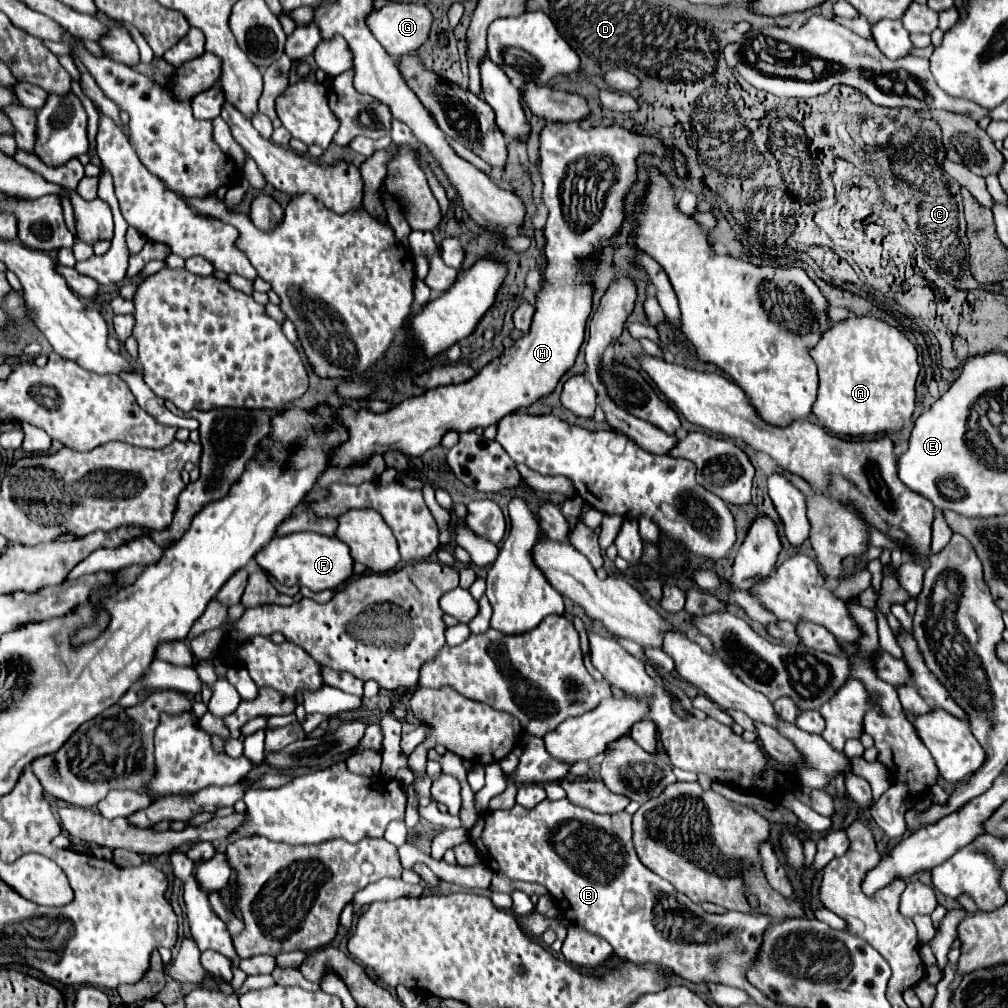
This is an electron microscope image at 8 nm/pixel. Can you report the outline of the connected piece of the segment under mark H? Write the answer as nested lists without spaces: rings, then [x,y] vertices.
[[[548,122],[542,132],[540,132],[540,170],[542,170],[542,200],[548,206],[548,222],[544,226],[544,236],[546,236],[546,246],[544,246],[544,256],[546,256],[546,270],[544,270],[544,282],[540,292],[536,294],[536,312],[532,318],[532,328],[526,336],[516,340],[512,348],[508,348],[500,358],[492,360],[488,366],[484,366],[472,380],[454,384],[454,386],[438,386],[428,390],[422,396],[408,398],[400,404],[396,404],[390,412],[376,414],[366,408],[354,410],[350,406],[340,406],[338,410],[330,406],[318,406],[316,410],[302,410],[302,408],[290,408],[288,412],[280,414],[274,418],[274,428],[272,434],[262,440],[260,446],[270,448],[276,460],[282,460],[286,454],[286,448],[294,446],[302,436],[306,436],[308,426],[314,426],[318,430],[324,428],[324,424],[330,424],[330,420],[338,420],[348,426],[350,430],[350,440],[344,446],[338,446],[334,450],[330,466],[342,466],[346,468],[350,462],[362,462],[370,454],[386,454],[388,450],[400,450],[404,456],[414,458],[422,456],[426,450],[434,448],[440,444],[440,438],[448,430],[456,432],[468,432],[474,428],[486,428],[490,424],[496,424],[502,420],[502,416],[512,414],[516,410],[528,408],[534,404],[540,396],[550,394],[562,374],[574,364],[578,350],[584,342],[584,330],[586,330],[586,320],[592,312],[592,296],[594,296],[594,282],[588,272],[590,262],[598,260],[602,254],[602,240],[604,238],[614,238],[624,222],[624,200],[630,192],[630,188],[636,182],[636,172],[638,172],[638,158],[642,154],[654,154],[660,158],[666,158],[672,162],[676,174],[680,178],[688,178],[688,166],[686,166],[686,156],[676,150],[676,148],[666,148],[658,138],[638,134],[632,130],[626,130],[622,126],[594,126],[594,128],[582,128],[580,124],[574,122]]]

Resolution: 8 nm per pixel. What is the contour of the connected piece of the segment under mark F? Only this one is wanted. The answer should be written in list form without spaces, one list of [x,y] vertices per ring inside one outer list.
[[[296,532],[288,536],[276,536],[254,556],[254,562],[280,584],[298,584],[314,592],[336,588],[352,574],[350,550],[338,538],[328,538],[318,532]]]

